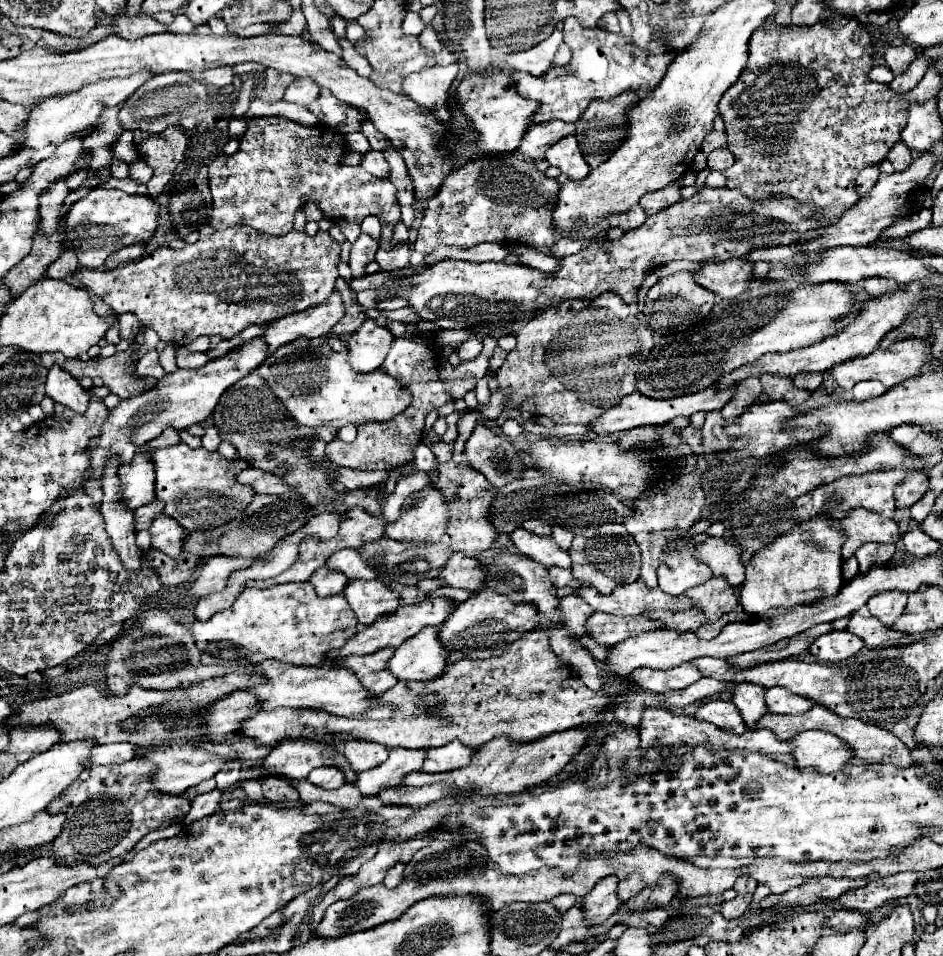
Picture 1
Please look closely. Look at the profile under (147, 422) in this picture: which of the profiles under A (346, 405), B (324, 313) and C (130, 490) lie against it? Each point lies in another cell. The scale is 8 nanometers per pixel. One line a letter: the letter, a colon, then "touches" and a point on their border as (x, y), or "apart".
A: touches (264, 361)
B: touches (265, 343)
C: touches (133, 458)

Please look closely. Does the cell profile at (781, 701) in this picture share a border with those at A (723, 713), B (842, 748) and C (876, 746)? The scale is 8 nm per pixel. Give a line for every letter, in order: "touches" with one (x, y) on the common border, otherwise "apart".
A: apart
B: apart
C: touches (793, 714)

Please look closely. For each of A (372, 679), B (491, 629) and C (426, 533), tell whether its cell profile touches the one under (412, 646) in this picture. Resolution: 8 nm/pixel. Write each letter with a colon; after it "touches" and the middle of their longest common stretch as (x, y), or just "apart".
A: touches (388, 668)
B: touches (444, 645)
C: apart

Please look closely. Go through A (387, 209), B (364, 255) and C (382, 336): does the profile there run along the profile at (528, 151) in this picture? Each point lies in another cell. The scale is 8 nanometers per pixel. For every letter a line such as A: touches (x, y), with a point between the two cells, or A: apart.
A: apart
B: apart
C: apart

